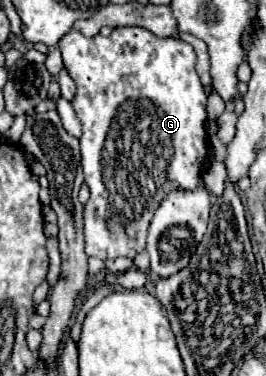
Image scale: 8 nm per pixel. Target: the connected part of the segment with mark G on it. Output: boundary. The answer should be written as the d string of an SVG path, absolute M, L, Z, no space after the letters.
M124 26L124 28L114 28L112 34L108 38L104 36L84 36L78 30L70 30L60 42L58 42L60 50L62 50L62 60L64 66L68 68L72 80L76 82L76 94L72 98L72 108L82 124L82 138L80 138L80 162L84 166L84 174L86 174L86 184L90 188L90 200L84 206L84 236L86 236L86 254L88 256L96 256L100 260L108 260L108 258L134 258L136 254L140 254L146 246L146 230L148 224L156 212L156 208L160 206L160 200L164 200L164 196L168 192L174 190L196 190L204 186L202 180L202 172L208 166L208 132L206 132L206 92L204 86L200 84L200 78L194 70L194 62L196 62L196 52L194 48L180 40L178 36L170 36L170 38L156 38L152 36L152 32L144 30L144 28L134 28L134 26Z

